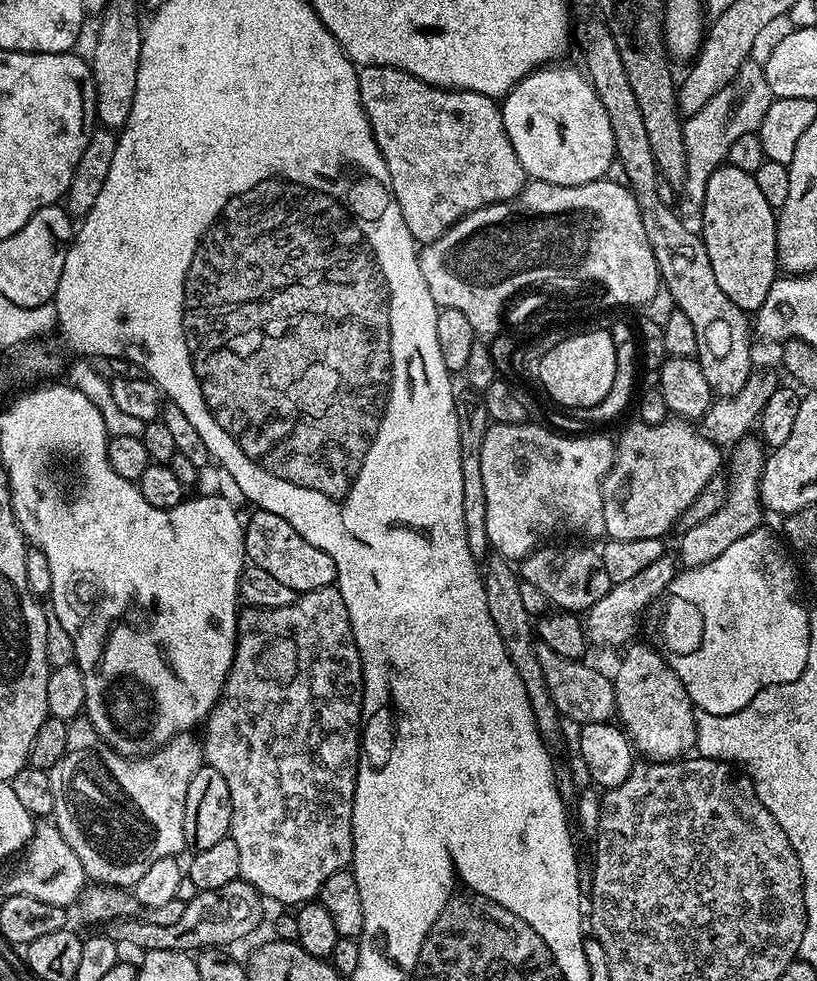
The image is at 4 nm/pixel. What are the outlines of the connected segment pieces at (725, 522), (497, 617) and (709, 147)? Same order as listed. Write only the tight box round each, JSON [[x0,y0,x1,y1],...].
[[678,434,766,568],[484,555,562,741],[682,90,774,206]]

